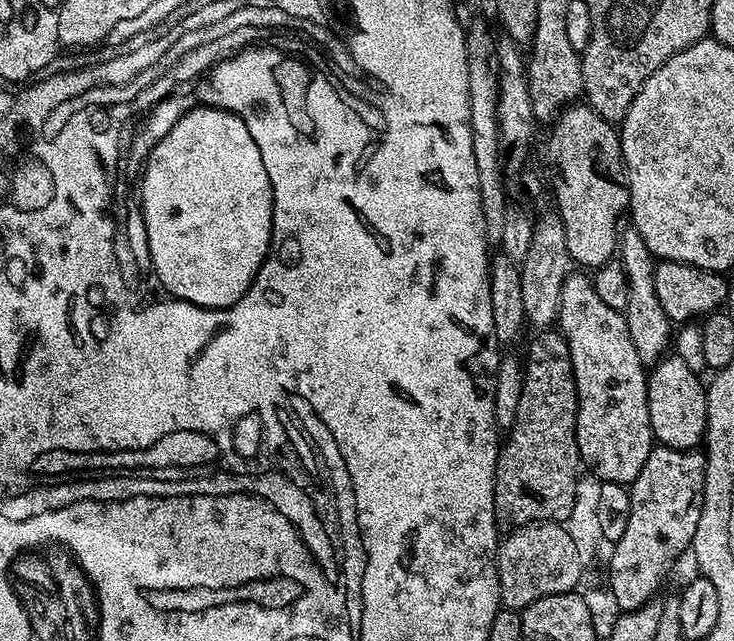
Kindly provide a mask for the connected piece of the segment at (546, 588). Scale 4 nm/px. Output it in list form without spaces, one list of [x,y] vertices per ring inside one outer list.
[[[545,522],[543,524],[527,524],[521,528],[513,528],[507,533],[508,537],[501,539],[496,554],[496,573],[500,583],[500,603],[505,608],[523,610],[528,608],[538,598],[546,598],[550,594],[562,594],[573,591],[580,580],[581,545],[576,545],[576,540],[564,529],[560,522]]]

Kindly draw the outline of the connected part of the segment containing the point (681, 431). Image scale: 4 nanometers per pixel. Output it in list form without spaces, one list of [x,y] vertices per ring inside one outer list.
[[[665,355],[647,373],[650,426],[657,445],[690,452],[705,443],[708,430],[708,394],[701,373],[690,370],[680,356]]]

